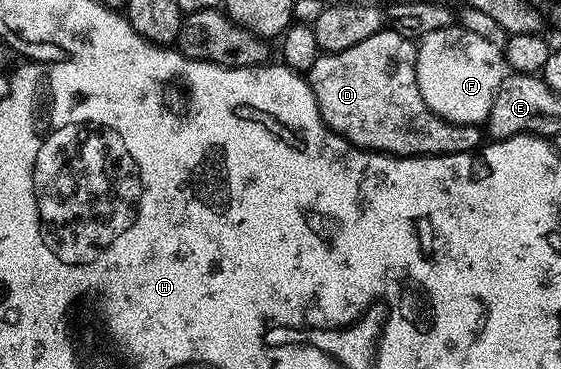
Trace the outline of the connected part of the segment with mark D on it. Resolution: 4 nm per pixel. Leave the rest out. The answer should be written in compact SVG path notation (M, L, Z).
M389 28L376 31L372 36L368 36L368 40L352 44L352 48L344 48L344 52L319 53L309 70L308 81L326 127L361 150L373 150L379 154L393 154L403 158L416 158L427 154L468 154L479 149L483 145L484 134L477 125L450 123L429 110L420 94L420 88L417 87L414 67L416 60L417 45Z

